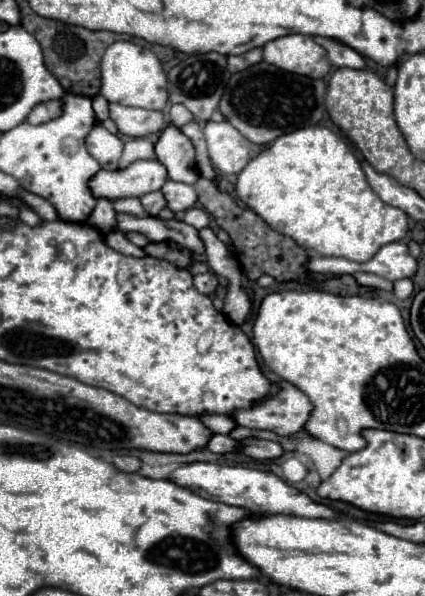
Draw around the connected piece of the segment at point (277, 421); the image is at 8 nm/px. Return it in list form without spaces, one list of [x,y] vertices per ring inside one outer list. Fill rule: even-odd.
[[[276,379],[276,383],[280,385],[276,397],[270,397],[252,409],[236,411],[232,419],[242,427],[268,429],[282,437],[292,437],[304,429],[308,415],[314,411],[310,399],[288,381]]]

